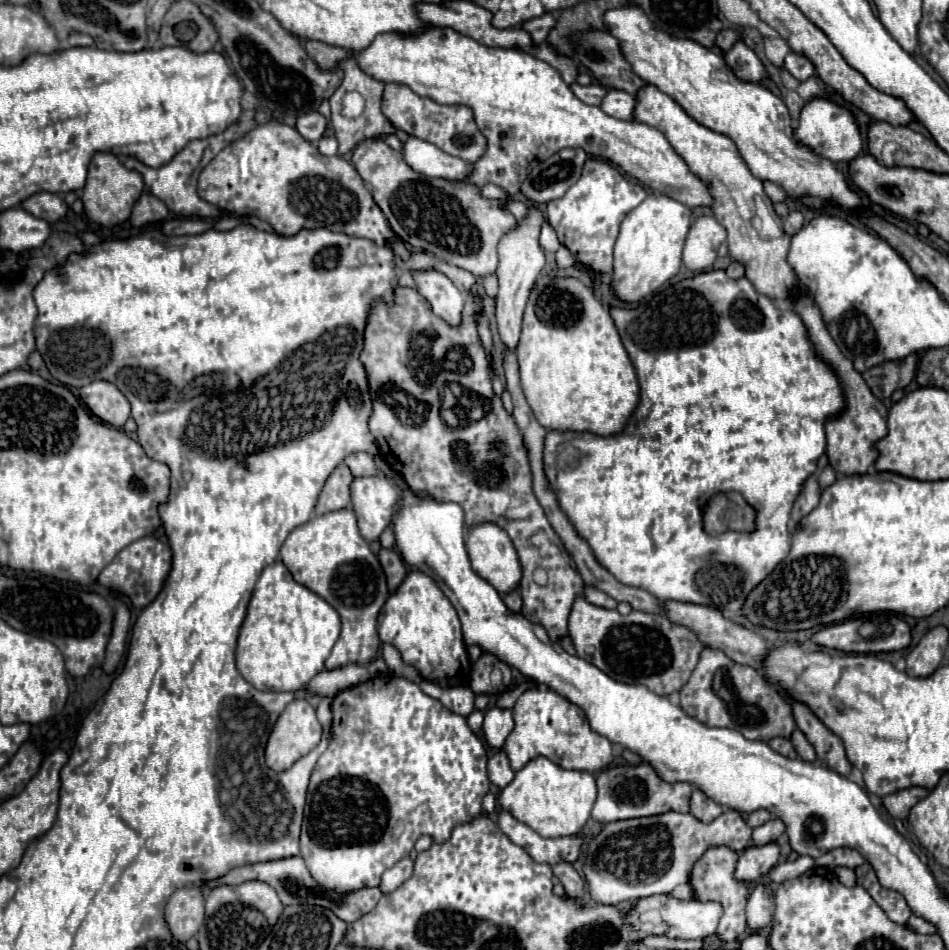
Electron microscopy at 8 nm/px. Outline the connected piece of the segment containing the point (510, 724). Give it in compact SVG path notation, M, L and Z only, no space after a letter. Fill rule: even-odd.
M488 708L484 712L484 724L482 724L482 734L488 746L492 748L503 748L508 734L514 728L514 718L510 710L504 708Z

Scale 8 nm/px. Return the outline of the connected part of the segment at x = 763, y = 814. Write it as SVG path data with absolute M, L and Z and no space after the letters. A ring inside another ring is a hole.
M756 810L756 812L752 812L752 814L748 816L748 826L750 826L750 828L758 828L758 826L766 824L768 820L772 820L772 816L770 816L768 810Z

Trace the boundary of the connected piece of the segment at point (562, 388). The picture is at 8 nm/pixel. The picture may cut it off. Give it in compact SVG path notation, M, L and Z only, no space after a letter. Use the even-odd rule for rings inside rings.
M538 276L516 346L520 382L534 418L546 430L616 434L634 412L640 388L610 312L578 278Z

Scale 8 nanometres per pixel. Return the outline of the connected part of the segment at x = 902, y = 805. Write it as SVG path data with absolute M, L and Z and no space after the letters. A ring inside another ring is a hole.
M906 788L906 790L898 790L894 794L884 796L884 808L890 812L892 818L904 820L910 812L910 808L924 798L928 792L924 788Z

